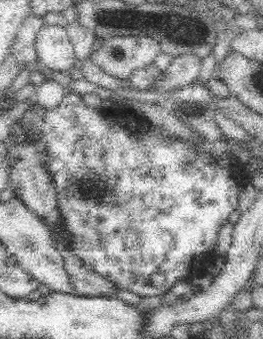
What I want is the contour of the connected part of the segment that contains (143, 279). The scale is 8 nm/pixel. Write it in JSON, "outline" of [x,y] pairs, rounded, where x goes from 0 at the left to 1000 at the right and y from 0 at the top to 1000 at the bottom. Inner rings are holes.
{"outline":[[[255,265],[243,277],[243,286],[236,286],[236,292],[228,295],[228,304],[221,304],[221,310],[213,310],[213,316],[202,316],[198,322],[167,322],[163,316],[152,316],[152,310],[144,310],[137,298],[125,298],[118,316],[99,316],[91,339],[76,345],[76,354],[65,357],[61,369],[68,372],[68,378],[76,378],[76,404],[87,404],[87,410],[95,410],[95,416],[84,422],[103,422],[103,428],[125,428],[125,434],[141,434],[141,440],[148,440],[156,451],[171,451],[171,457],[179,457],[179,475],[171,478],[171,504],[179,504],[190,540],[202,549],[217,602],[217,631],[213,640],[205,640],[213,658],[205,658],[205,664],[213,667],[213,676],[221,676],[221,681],[228,681],[228,687],[251,702],[259,735],[293,758],[293,764],[312,776],[312,785],[323,794],[365,805],[365,811],[380,811],[380,817],[388,817],[392,823],[403,823],[411,832],[430,835],[433,847],[441,850],[471,853],[479,858],[502,858],[532,876],[570,876],[578,870],[620,870],[662,841],[665,832],[677,832],[696,820],[711,820],[719,814],[753,820],[764,817],[776,802],[791,802],[798,782],[806,782],[806,770],[814,770],[821,758],[837,758],[837,746],[814,740],[814,729],[825,714],[825,690],[844,664],[867,655],[867,640],[875,640],[875,631],[901,617],[905,569],[897,552],[905,531],[886,522],[882,510],[875,510],[871,516],[871,510],[852,499],[817,499],[817,493],[810,493],[810,469],[802,469],[798,463],[760,463],[757,469],[757,463],[749,463],[749,457],[734,451],[734,437],[741,434],[741,428],[753,428],[753,422],[776,416],[772,407],[757,416],[741,416],[741,422],[722,428],[688,419],[684,413],[665,413],[662,407],[635,410],[620,407],[616,401],[586,401],[570,389],[570,366],[536,360],[525,348],[502,348],[498,354],[487,354],[471,342],[452,345],[449,357],[441,357],[437,342],[426,342],[418,345],[418,351],[411,351],[411,345],[395,345],[395,339],[384,339],[373,324],[338,319],[327,307],[312,304],[308,283],[300,277],[281,268]]]}

